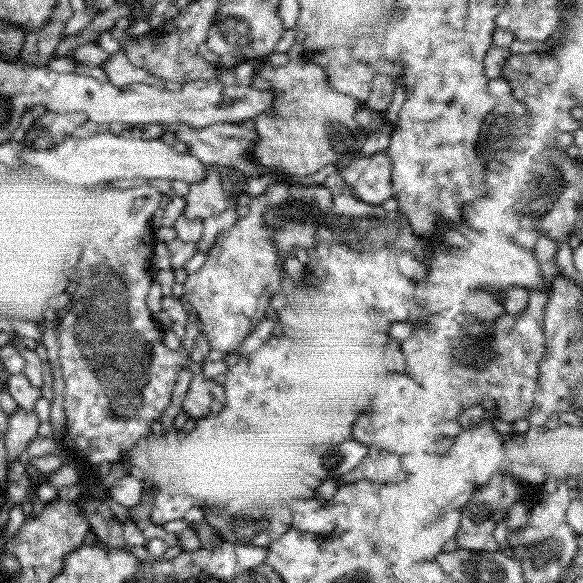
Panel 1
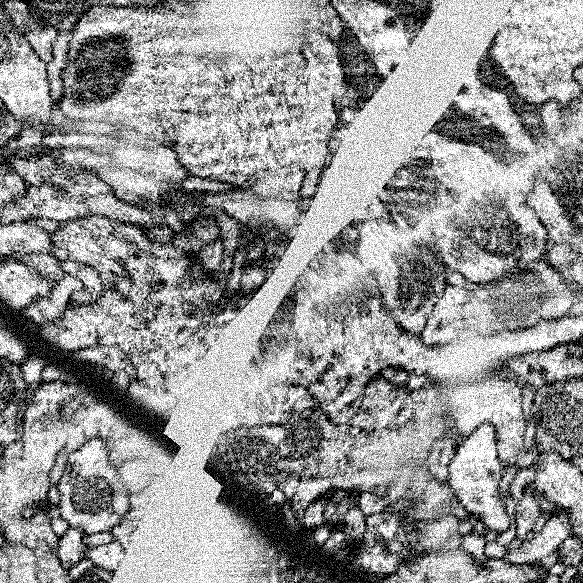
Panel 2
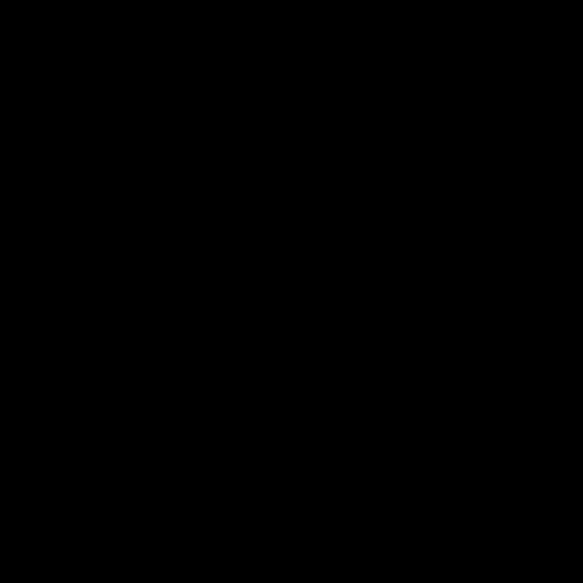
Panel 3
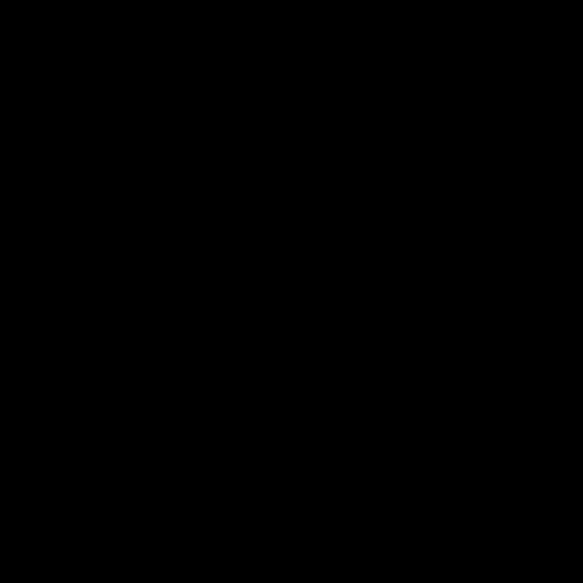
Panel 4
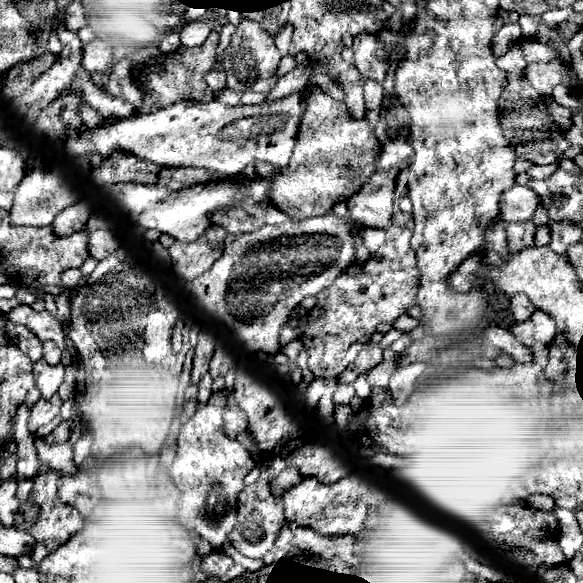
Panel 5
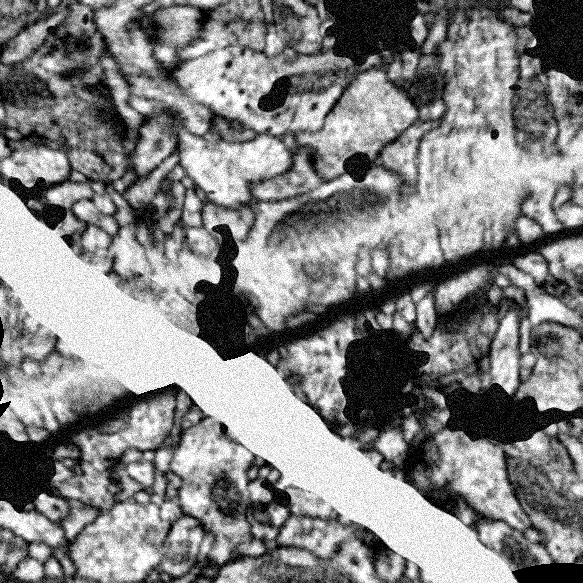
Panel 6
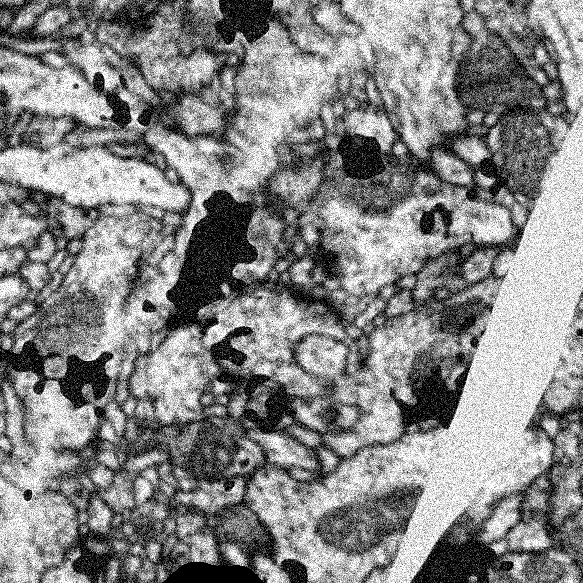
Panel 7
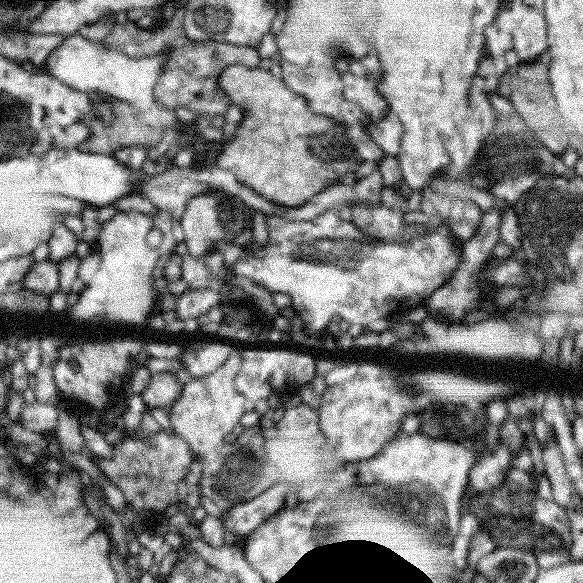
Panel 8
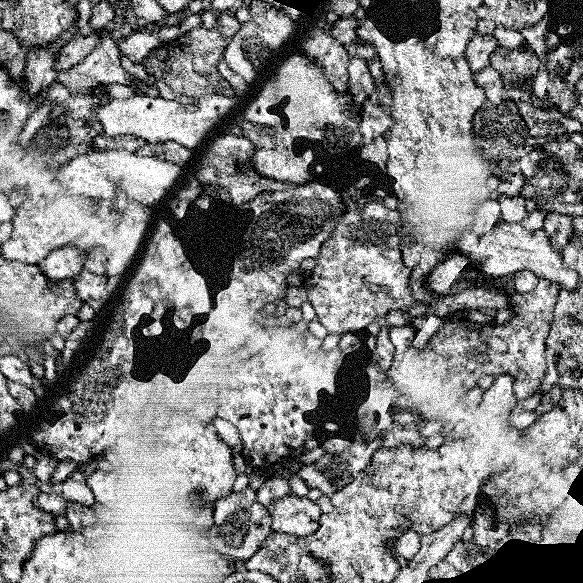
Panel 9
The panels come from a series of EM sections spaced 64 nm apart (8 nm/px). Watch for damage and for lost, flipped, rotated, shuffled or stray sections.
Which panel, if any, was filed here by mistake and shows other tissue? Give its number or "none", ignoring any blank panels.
2

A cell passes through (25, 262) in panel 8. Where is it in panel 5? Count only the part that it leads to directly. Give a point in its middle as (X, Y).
(71, 222)

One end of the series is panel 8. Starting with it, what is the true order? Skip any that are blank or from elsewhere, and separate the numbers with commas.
8, 7, 1, 9, 5, 6

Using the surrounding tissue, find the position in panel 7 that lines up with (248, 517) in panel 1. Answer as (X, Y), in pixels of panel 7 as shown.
(211, 450)

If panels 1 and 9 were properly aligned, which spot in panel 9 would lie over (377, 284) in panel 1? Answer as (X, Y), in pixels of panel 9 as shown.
(377, 277)

